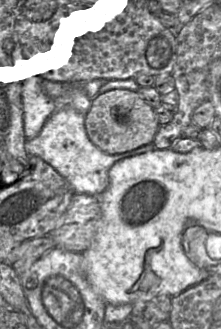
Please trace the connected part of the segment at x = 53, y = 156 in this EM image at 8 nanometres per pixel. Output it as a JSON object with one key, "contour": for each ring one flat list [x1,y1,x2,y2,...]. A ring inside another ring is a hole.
{"contour":[[55,101,54,110,45,119,40,129,31,137,25,138,25,150,52,166,70,184,75,193,99,197,108,187,108,173,116,162,154,151,155,147,147,144,121,154,105,154,88,139,83,128,83,113,71,107,57,106]]}

